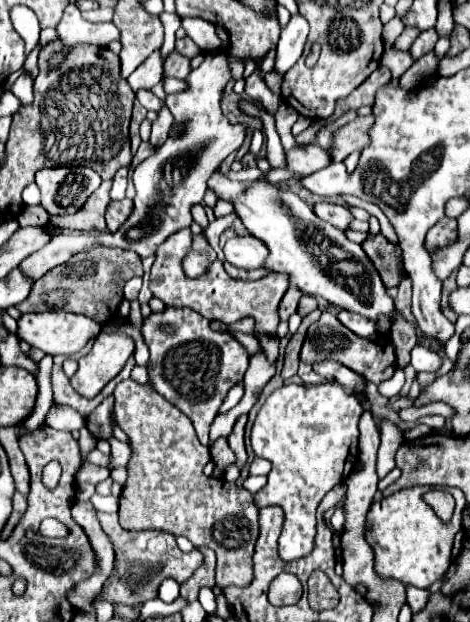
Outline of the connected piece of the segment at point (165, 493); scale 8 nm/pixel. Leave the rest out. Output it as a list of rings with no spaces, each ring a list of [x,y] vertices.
[[[123,380],[121,384],[117,384],[113,396],[117,424],[129,436],[131,446],[131,460],[127,462],[127,482],[119,498],[119,524],[125,530],[163,530],[173,536],[185,536],[195,546],[207,546],[217,554],[217,584],[221,588],[229,584],[247,586],[253,580],[251,558],[255,540],[259,536],[259,510],[253,504],[253,494],[227,480],[203,476],[203,466],[207,460],[211,460],[209,448],[197,440],[191,420],[163,396],[155,394],[149,384]]]

